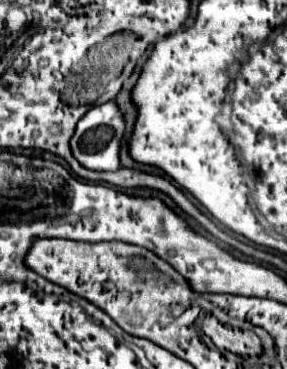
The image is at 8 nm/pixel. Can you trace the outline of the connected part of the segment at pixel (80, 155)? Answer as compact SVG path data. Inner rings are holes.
M113 101L107 105L93 107L87 117L79 119L75 133L71 137L71 151L73 157L91 171L117 171L119 169L119 143L121 143L121 133L123 133L123 119Z

